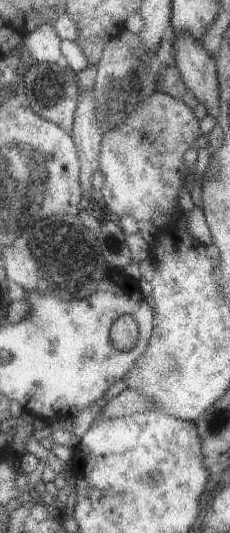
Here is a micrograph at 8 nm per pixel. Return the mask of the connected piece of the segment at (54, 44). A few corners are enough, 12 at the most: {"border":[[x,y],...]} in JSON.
{"border":[[51,24],[23,34],[35,64],[61,62],[61,38]]}

